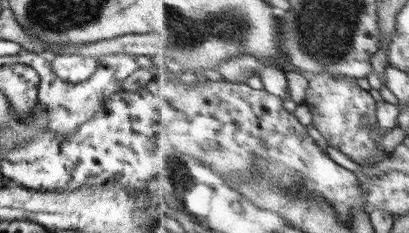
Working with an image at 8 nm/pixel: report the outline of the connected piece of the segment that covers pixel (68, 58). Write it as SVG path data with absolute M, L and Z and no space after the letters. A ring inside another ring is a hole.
M56 55L51 58L51 66L60 79L76 84L90 80L99 63L90 56Z

